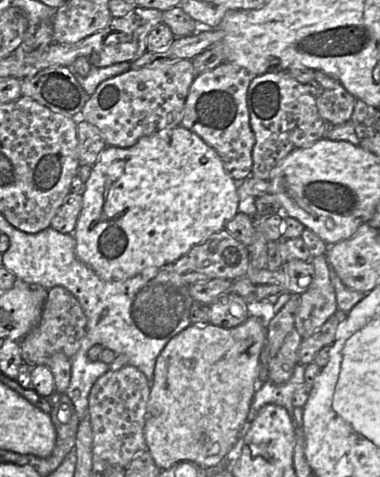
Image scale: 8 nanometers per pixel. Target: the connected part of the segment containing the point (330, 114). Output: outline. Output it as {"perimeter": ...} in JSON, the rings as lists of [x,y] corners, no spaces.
{"perimeter":[[[339,84],[333,89],[324,89],[323,93],[316,97],[316,105],[324,121],[341,125],[351,120],[356,100]]]}

